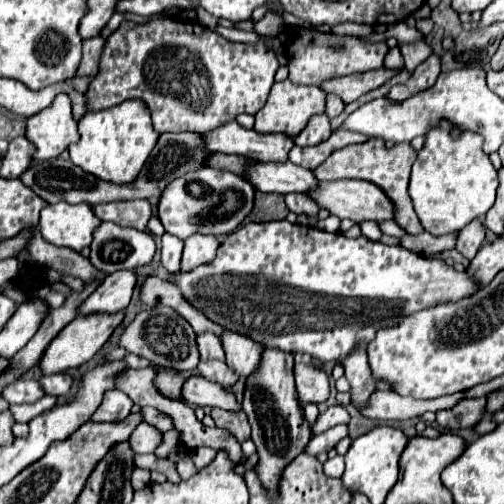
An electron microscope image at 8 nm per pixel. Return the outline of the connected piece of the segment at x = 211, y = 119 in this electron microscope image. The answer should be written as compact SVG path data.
M150 16L146 24L126 20L106 38L98 74L92 78L84 98L88 112L116 106L128 98L140 98L148 104L154 128L158 132L210 132L234 120L242 112L256 114L266 104L276 70L278 60L272 48L264 42L232 44L214 30L202 28L198 22L176 16Z

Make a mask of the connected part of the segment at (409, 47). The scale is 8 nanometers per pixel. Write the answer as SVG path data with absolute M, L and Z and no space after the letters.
M418 40L414 44L400 44L400 52L404 56L404 68L408 72L414 72L430 54L430 46L426 46L424 40Z

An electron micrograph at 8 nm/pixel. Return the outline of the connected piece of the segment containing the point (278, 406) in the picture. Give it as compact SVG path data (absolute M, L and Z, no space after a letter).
M264 348L258 372L246 380L246 392L242 402L242 410L248 414L248 422L252 426L252 440L258 448L258 458L260 458L254 470L262 486L266 486L270 498L278 498L278 482L282 476L282 468L286 468L300 452L304 452L308 440L312 438L310 424L304 418L302 404L298 404L292 366L294 366L292 354Z

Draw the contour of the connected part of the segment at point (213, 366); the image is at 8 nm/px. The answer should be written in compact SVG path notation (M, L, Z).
M218 360L200 362L200 364L198 364L198 370L200 370L200 374L204 374L210 382L220 384L222 388L230 388L230 386L234 386L236 380L238 380L238 374L234 374L224 362L218 362Z

